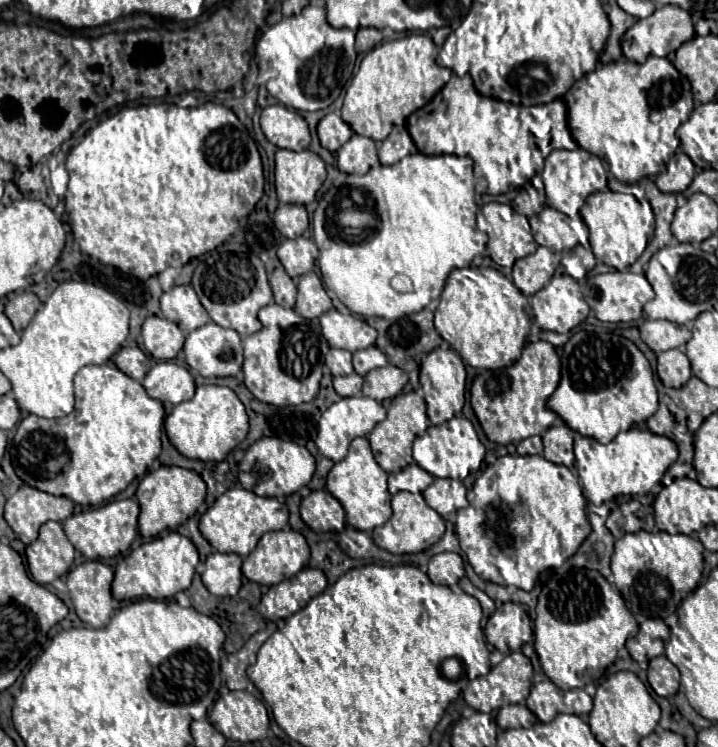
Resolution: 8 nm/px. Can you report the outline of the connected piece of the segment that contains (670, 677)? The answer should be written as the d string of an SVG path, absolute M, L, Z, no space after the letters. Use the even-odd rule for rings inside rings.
M658 656L650 660L648 682L658 696L672 698L680 686L680 672L666 656Z

